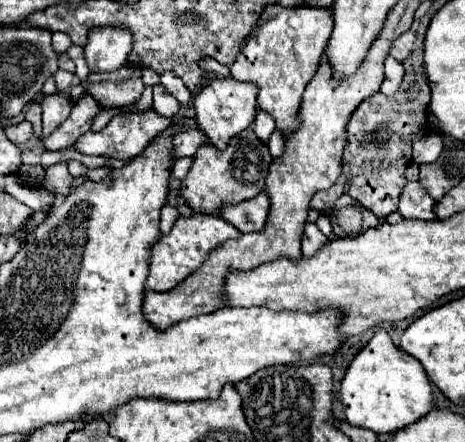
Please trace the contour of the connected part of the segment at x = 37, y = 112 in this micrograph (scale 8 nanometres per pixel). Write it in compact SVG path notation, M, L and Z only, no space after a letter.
M32 101L32 105L28 105L28 111L26 111L24 119L34 125L34 135L40 137L40 129L42 129L42 105Z

